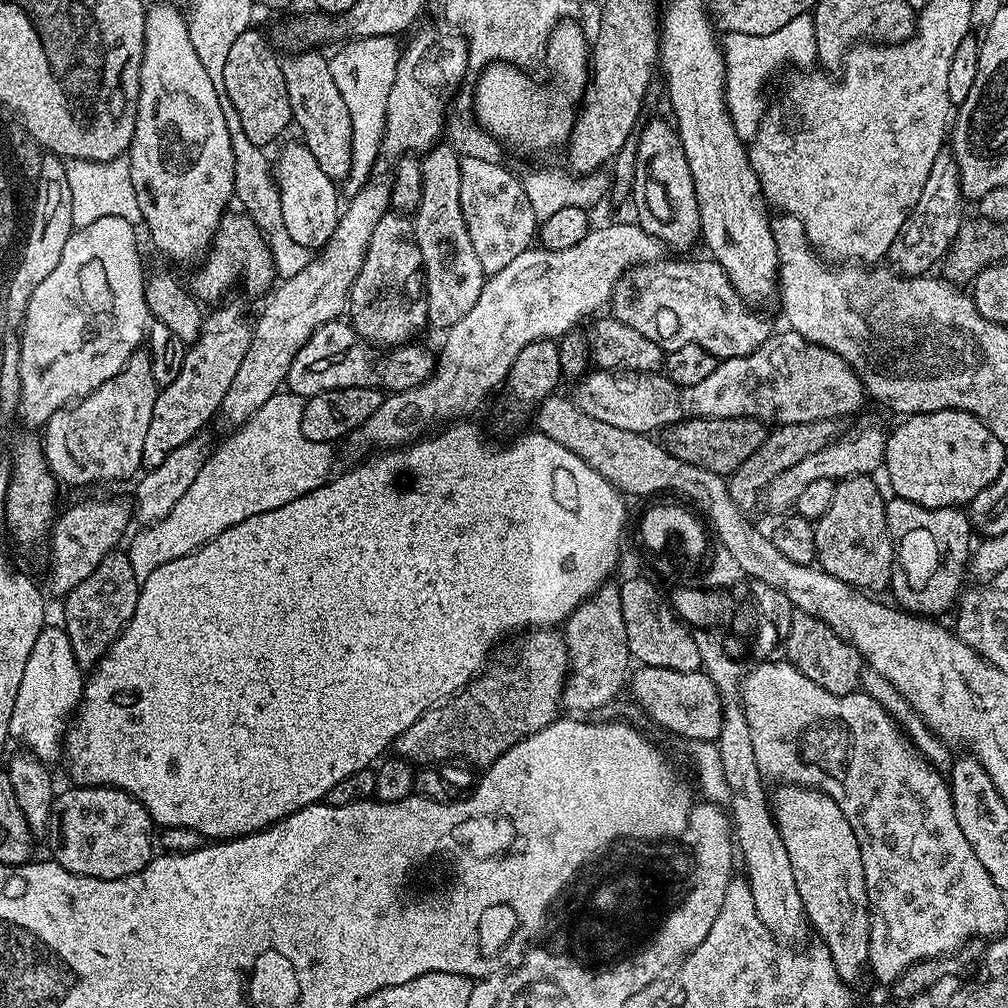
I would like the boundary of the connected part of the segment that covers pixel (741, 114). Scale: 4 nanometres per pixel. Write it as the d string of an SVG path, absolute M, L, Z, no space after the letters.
M811 15L790 18L786 26L774 30L774 34L742 34L726 32L722 36L724 66L726 69L726 99L728 113L736 121L736 133L740 139L750 142L758 134L766 111L764 87L779 68L797 64L797 69L808 70L817 63L814 22Z

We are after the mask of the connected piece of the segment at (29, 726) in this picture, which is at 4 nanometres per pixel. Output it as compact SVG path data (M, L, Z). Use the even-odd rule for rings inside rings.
M46 626L34 642L34 650L26 658L26 670L22 673L22 686L18 686L18 698L14 698L14 714L10 718L9 737L31 752L38 760L59 761L64 737L74 713L79 709L84 695L86 676L74 658L70 638L63 627Z

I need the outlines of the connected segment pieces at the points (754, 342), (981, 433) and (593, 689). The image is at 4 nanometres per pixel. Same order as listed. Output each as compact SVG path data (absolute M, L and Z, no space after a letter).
M671 258L654 264L641 264L625 272L614 286L610 301L611 315L620 320L630 330L658 342L665 353L678 350L682 346L697 344L702 346L717 361L749 356L758 346L762 346L773 335L774 328L768 325L764 316L759 316L757 309L746 303L722 270L719 262L711 258L705 260L671 260Z
M942 410L941 412L917 412L909 415L893 432L887 433L884 442L884 462L883 471L888 471L888 480L892 483L892 492L901 496L904 500L909 500L915 504L920 504L924 508L955 508L957 506L967 506L971 504L979 492L986 490L986 486L990 486L990 482L994 482L994 478L998 478L998 474L1002 470L1002 466L1006 463L1006 446L1002 442L998 442L998 438L994 438L994 434L989 430L977 416L971 416L969 412L955 412L954 410Z
M614 582L604 584L590 599L584 600L565 621L564 637L568 650L569 675L564 683L561 703L565 709L570 708L578 711L575 713L592 714L588 712L608 705L617 696L623 684L625 687L632 664L619 585Z

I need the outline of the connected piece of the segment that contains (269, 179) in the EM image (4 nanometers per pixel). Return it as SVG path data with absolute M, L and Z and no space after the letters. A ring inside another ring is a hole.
M235 114L229 115L228 129L232 135L234 146L234 186L232 187L235 199L240 199L239 207L255 221L264 234L268 245L271 246L271 256L274 258L276 274L279 279L289 280L300 271L308 267L314 259L313 251L299 246L287 231L286 222L282 215L282 198L280 188L274 179L274 168L268 164L268 152L263 148L254 146L246 134L242 134L242 126Z

